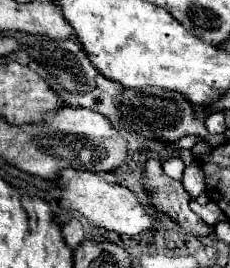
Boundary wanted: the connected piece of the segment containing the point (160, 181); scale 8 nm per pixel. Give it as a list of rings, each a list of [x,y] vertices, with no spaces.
[[[149,158],[149,164],[145,162],[145,170],[147,170],[145,188],[151,192],[151,204],[155,208],[175,218],[187,232],[195,236],[205,236],[213,230],[189,208],[191,196],[185,192],[181,182],[169,178],[163,172],[159,158]]]

